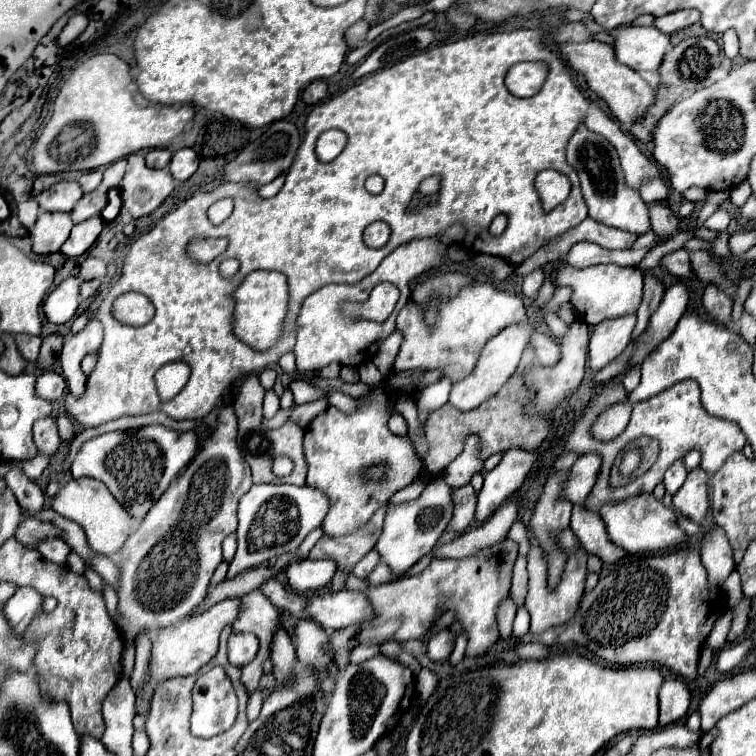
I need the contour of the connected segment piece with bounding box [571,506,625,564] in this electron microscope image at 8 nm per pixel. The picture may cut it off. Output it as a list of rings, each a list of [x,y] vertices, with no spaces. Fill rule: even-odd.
[[[573,506],[571,530],[579,538],[581,546],[589,554],[597,554],[605,564],[617,562],[625,552],[609,542],[605,526],[597,512],[587,510],[585,506]]]

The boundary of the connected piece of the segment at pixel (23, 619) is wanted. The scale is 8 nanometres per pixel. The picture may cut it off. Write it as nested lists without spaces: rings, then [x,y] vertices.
[[[31,586],[17,588],[17,592],[7,600],[3,608],[3,614],[13,624],[15,634],[21,634],[23,628],[29,626],[35,614],[41,612],[41,604],[43,604],[43,596],[39,596],[37,590],[33,590]]]

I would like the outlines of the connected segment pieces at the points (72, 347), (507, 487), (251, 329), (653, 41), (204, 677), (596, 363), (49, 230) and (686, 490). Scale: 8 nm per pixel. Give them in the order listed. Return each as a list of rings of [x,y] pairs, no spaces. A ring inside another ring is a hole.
[[[91,318],[81,332],[71,334],[65,340],[59,360],[61,360],[63,376],[69,384],[69,392],[73,396],[83,394],[85,380],[87,380],[87,376],[81,372],[83,356],[87,356],[91,352],[97,352],[101,342],[103,342],[103,324],[97,318]]]
[[[507,450],[501,462],[491,472],[485,472],[485,484],[479,492],[479,504],[475,514],[477,524],[485,522],[513,492],[521,488],[535,460],[535,450]]]
[[[251,272],[233,292],[233,334],[255,350],[269,349],[281,336],[283,318],[287,312],[287,280],[283,274]],[[263,324],[263,328],[259,328]],[[274,326],[278,326],[274,333]]]
[[[623,24],[619,28],[615,28],[611,32],[613,36],[613,50],[615,50],[615,58],[619,62],[623,62],[625,66],[631,66],[633,70],[641,72],[641,70],[657,70],[663,54],[669,50],[669,36],[663,34],[661,30],[657,30],[655,26],[631,26],[631,24]]]
[[[221,666],[201,674],[192,690],[191,734],[213,738],[231,728],[237,716],[237,696]],[[203,728],[207,734],[203,734]]]
[[[619,316],[613,320],[603,320],[595,326],[589,340],[589,368],[593,372],[601,370],[613,362],[631,342],[631,332],[635,328],[637,316]]]
[[[41,212],[35,228],[31,230],[33,252],[35,254],[53,254],[59,252],[63,242],[69,238],[73,228],[71,216],[65,212]]]
[[[697,468],[689,472],[685,484],[673,496],[673,508],[693,522],[703,522],[709,508],[707,498],[707,472]],[[707,500],[707,502],[705,502]]]

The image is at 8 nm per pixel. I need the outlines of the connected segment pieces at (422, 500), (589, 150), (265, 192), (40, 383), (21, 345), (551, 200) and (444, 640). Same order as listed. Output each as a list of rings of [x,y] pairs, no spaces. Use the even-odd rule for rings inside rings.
[[[433,478],[423,494],[407,504],[389,506],[381,538],[377,542],[377,550],[381,554],[381,562],[385,562],[395,574],[403,574],[409,570],[417,560],[421,560],[433,546],[437,544],[439,536],[445,532],[447,524],[453,518],[453,504],[451,504],[451,488],[443,482],[443,478]]]
[[[581,124],[567,144],[567,162],[579,174],[583,198],[589,208],[589,218],[605,226],[613,226],[633,234],[645,234],[649,230],[647,204],[641,200],[637,190],[625,186],[619,156],[615,148],[601,134],[595,134]]]
[[[277,176],[273,182],[269,182],[269,184],[261,186],[261,188],[259,188],[259,196],[263,196],[263,198],[271,198],[271,196],[275,196],[275,194],[281,190],[283,180],[285,180],[283,176]]]
[[[45,372],[37,378],[37,396],[43,400],[57,400],[65,392],[65,380],[57,372]]]
[[[19,334],[19,336],[15,336],[15,342],[17,342],[17,348],[19,348],[21,356],[27,362],[35,362],[37,360],[37,354],[39,354],[39,348],[41,348],[41,338],[39,336]]]
[[[543,170],[535,178],[535,190],[539,194],[543,210],[549,212],[569,196],[571,184],[569,184],[567,176],[559,174],[555,170]]]
[[[449,628],[439,630],[435,636],[431,636],[427,644],[427,656],[433,662],[447,662],[455,646],[455,634]]]

